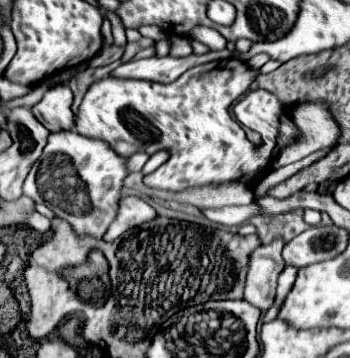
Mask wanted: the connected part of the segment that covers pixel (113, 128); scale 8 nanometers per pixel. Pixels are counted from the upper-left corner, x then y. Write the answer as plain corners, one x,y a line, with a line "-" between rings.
228,58
216,62
216,68
210,68
210,72
206,66
194,66
170,84
106,76
94,82
84,94
76,116
76,130
88,138
108,142
120,156
166,150
170,158
143,178
152,188
186,190
232,180
242,180
250,186
254,178
270,168
284,142
296,136
294,122
288,122
280,128
280,142
254,146
240,124
228,114
228,106
248,90
256,74
258,70
246,66
242,60

